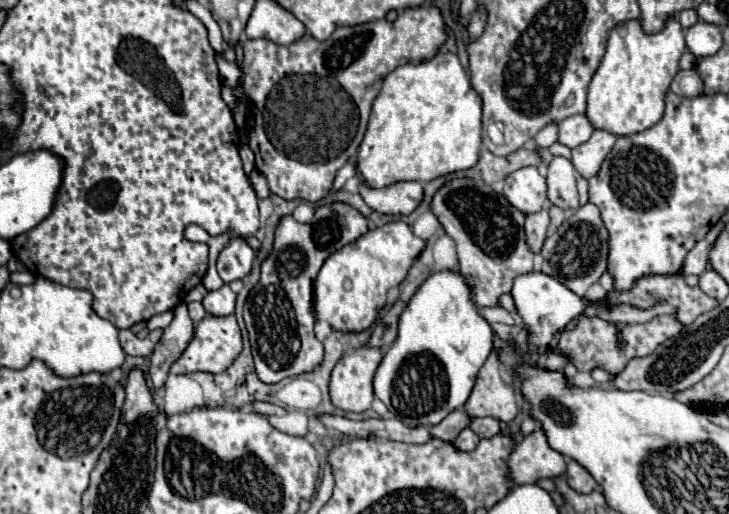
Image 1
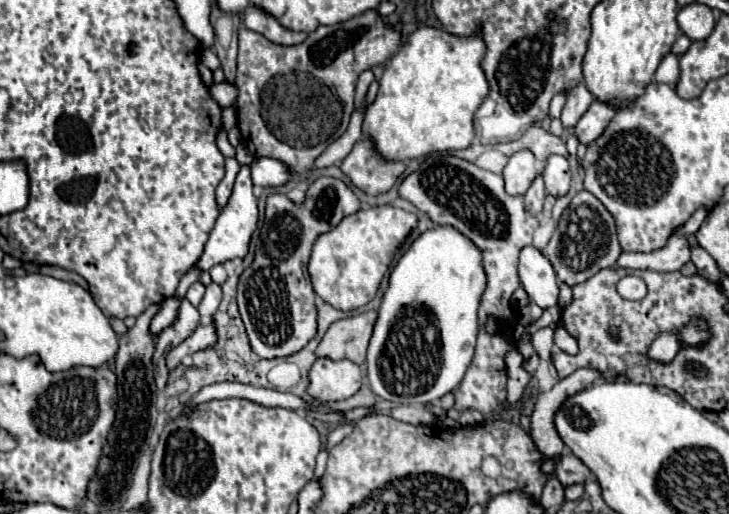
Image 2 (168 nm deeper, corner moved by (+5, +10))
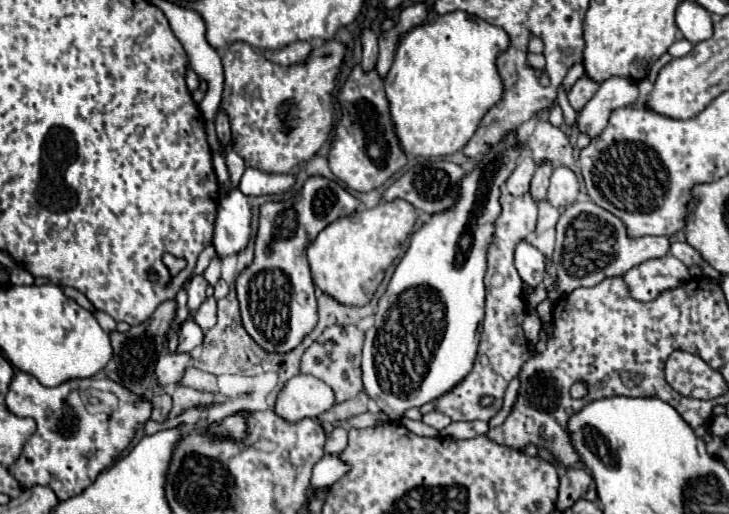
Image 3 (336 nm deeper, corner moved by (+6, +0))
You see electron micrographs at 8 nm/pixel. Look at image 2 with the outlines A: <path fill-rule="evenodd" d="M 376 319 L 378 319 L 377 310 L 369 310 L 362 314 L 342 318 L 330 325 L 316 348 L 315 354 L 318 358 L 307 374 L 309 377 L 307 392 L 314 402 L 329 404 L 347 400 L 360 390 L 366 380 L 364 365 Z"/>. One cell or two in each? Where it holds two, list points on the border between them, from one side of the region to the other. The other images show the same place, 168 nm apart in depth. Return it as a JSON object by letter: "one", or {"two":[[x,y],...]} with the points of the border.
{"A":{"two":[[318,358],[327,356],[334,360],[346,357],[363,366]]}}

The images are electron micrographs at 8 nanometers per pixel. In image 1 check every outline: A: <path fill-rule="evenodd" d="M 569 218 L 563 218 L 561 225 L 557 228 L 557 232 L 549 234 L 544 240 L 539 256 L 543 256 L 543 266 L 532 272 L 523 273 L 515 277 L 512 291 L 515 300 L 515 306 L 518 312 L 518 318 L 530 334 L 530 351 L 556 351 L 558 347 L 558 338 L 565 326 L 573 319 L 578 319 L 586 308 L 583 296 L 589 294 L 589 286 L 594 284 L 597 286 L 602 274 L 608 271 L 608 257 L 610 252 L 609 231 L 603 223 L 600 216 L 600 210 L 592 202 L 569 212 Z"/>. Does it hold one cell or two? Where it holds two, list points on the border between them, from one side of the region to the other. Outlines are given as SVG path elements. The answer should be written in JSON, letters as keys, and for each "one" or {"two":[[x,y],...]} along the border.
{"A":{"two":[[539,269],[552,275],[574,293],[582,297]]}}

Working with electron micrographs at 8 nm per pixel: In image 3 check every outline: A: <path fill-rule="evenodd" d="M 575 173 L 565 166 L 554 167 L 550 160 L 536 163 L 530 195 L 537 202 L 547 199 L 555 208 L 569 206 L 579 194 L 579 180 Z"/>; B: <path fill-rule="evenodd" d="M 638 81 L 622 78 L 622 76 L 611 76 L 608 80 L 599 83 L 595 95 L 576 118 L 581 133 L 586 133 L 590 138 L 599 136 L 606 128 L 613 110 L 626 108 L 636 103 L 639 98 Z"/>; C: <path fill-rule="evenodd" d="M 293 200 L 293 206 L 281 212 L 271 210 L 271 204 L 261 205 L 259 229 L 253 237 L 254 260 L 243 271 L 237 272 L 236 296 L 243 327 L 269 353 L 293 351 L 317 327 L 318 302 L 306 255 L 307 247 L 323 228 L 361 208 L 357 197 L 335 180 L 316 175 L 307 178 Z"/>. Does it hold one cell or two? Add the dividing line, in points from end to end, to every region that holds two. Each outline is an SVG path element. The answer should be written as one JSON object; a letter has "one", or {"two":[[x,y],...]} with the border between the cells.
{"A":{"two":[[554,167],[546,189],[546,198]]},"B":"one","C":"one"}

